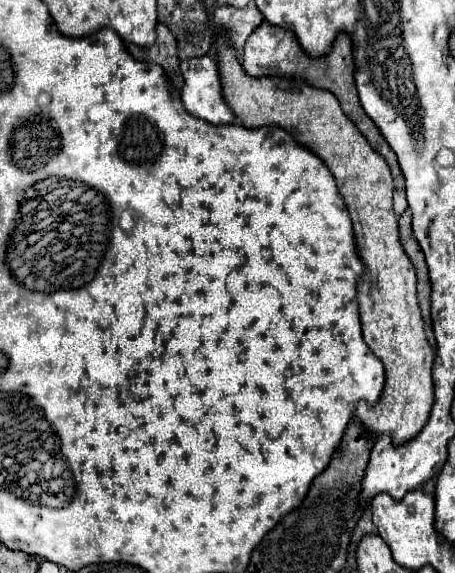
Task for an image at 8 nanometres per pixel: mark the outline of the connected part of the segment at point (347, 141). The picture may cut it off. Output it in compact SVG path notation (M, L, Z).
M215 29L213 45L217 53L217 67L223 87L223 99L245 127L277 125L291 133L301 145L309 147L333 173L339 193L349 209L357 249L365 263L359 281L359 313L363 339L367 347L385 365L385 389L375 407L359 401L355 417L373 435L389 435L393 445L403 445L415 439L429 419L433 405L433 349L425 337L421 311L415 293L415 269L399 243L397 215L393 211L393 179L383 157L371 149L367 139L359 133L353 121L341 111L339 99L327 89L311 87L303 79L285 79L277 75L251 77L241 65L241 55L221 29Z

